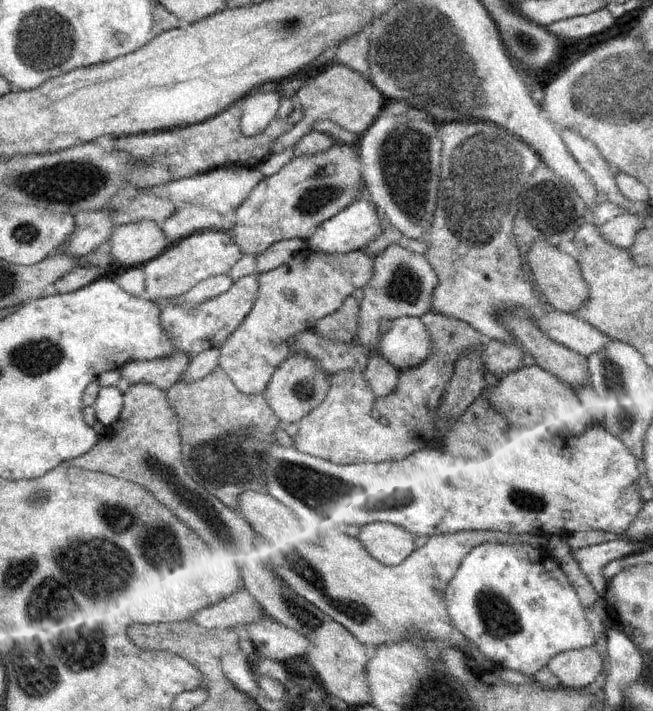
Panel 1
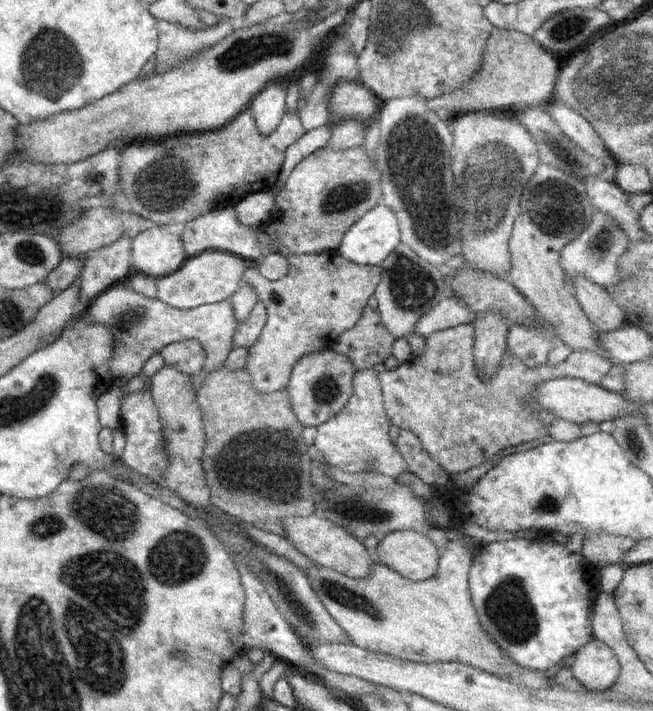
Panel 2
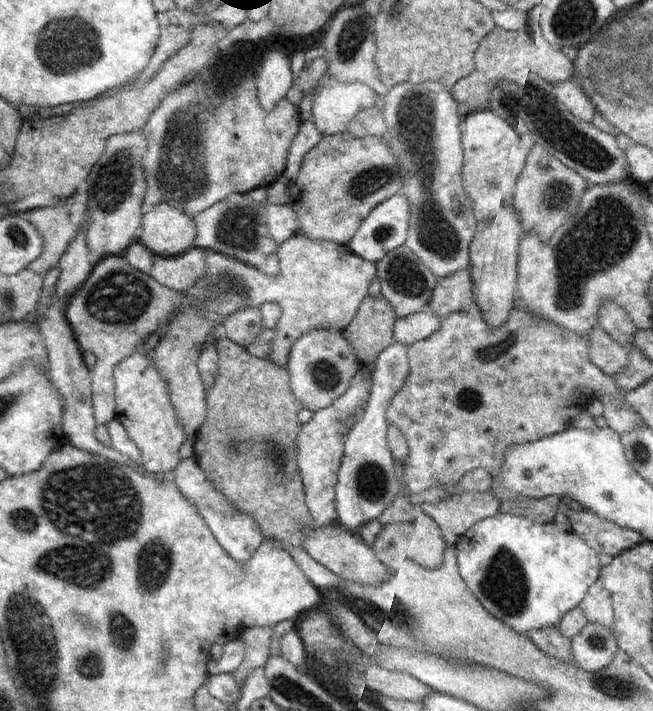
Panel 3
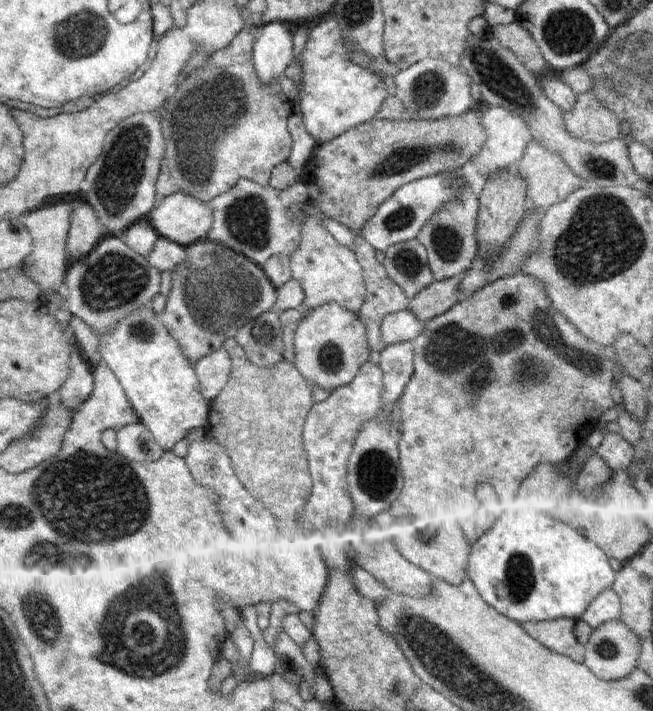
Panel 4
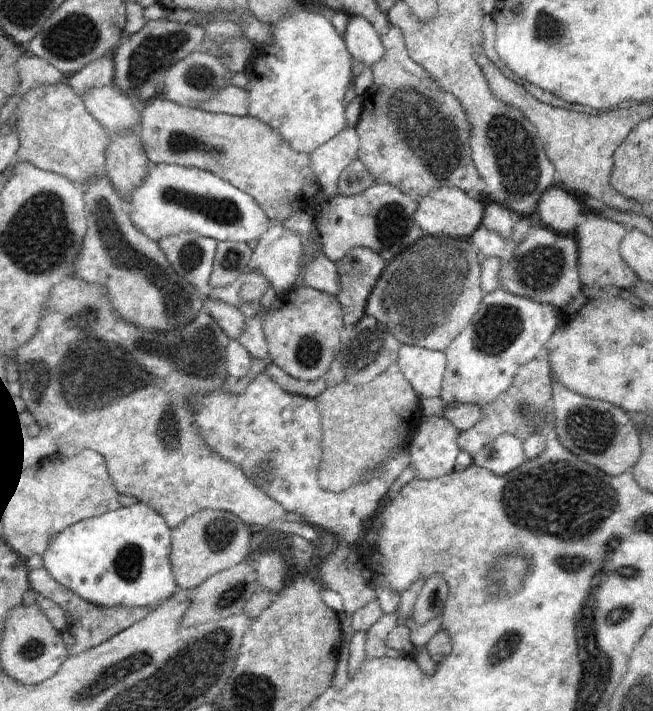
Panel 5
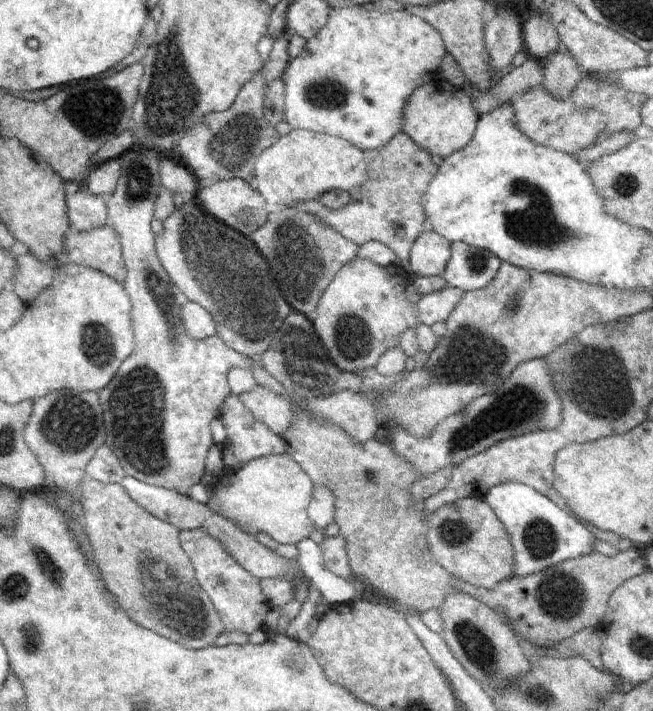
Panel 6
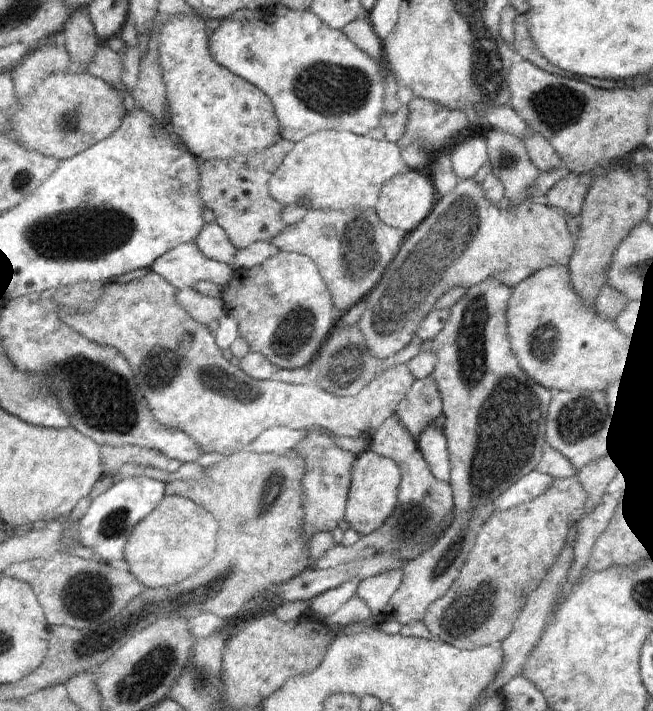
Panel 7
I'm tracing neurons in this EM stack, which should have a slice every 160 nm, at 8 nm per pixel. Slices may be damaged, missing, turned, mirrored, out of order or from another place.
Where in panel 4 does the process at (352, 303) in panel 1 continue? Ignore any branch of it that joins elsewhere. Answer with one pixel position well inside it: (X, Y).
(383, 297)

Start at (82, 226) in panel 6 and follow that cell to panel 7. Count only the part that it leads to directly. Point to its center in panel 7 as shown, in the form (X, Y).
(568, 194)

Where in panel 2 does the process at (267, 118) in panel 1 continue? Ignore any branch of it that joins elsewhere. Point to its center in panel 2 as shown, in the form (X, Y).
(268, 107)

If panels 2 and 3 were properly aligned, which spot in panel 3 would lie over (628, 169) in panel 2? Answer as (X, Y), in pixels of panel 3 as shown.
(630, 159)

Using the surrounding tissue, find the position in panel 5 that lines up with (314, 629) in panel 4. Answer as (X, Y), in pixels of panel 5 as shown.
(343, 629)

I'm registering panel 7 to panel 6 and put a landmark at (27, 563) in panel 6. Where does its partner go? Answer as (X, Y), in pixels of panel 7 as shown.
(625, 563)

